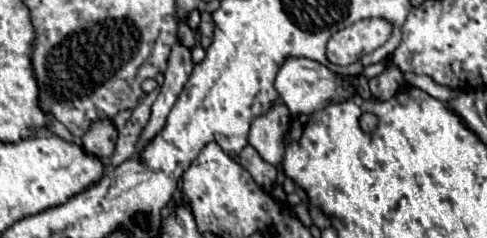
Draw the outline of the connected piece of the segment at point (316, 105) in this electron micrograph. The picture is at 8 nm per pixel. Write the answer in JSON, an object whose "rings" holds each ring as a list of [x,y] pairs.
{"rings":[[[286,59],[286,63],[282,63],[282,67],[278,69],[276,81],[274,81],[276,91],[280,93],[282,101],[288,105],[290,113],[296,117],[300,113],[312,113],[318,109],[324,109],[328,103],[336,103],[336,101],[344,101],[352,95],[354,87],[346,81],[340,81],[328,67],[314,63],[310,59]]]}

